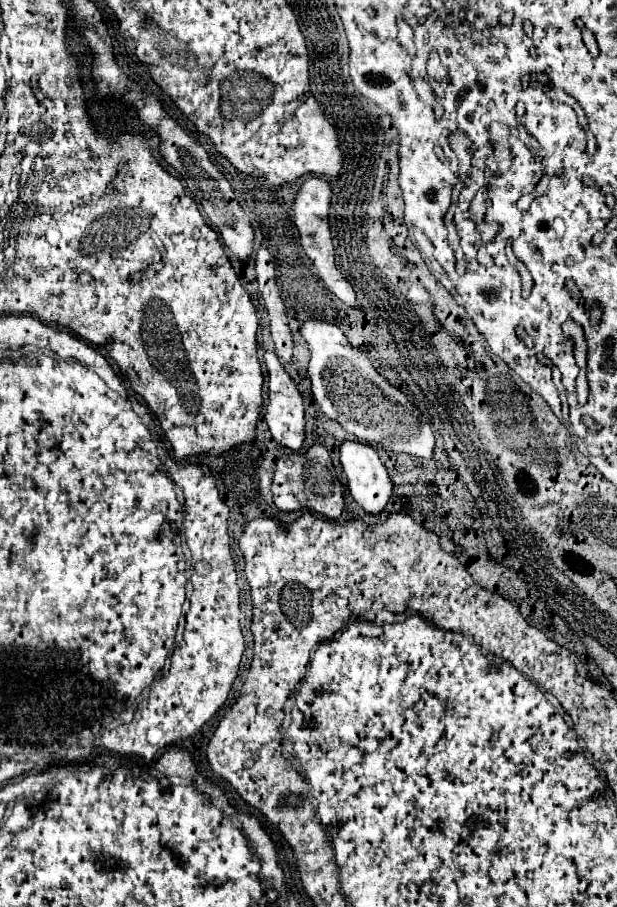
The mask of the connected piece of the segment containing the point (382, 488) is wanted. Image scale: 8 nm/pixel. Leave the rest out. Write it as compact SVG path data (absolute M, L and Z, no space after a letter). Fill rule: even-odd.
M346 441L340 447L340 463L354 501L366 513L380 515L392 497L392 481L376 449Z

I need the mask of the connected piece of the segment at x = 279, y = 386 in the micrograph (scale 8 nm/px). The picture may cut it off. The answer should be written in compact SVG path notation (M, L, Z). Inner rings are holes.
M266 351L264 353L264 363L266 363L266 369L268 369L268 389L270 389L268 391L268 405L266 405L264 421L268 423L272 437L282 447L288 447L292 451L300 451L302 445L304 445L304 439L306 439L306 433L304 433L306 419L304 419L304 401L302 401L302 395L296 389L296 385L290 379L290 375L284 371L284 365L276 357L276 353Z

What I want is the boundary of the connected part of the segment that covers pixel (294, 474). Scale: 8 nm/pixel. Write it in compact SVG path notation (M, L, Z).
M314 443L306 453L292 453L278 459L272 483L272 495L276 507L284 513L308 509L336 521L344 511L342 483L338 481L330 453L320 443Z

